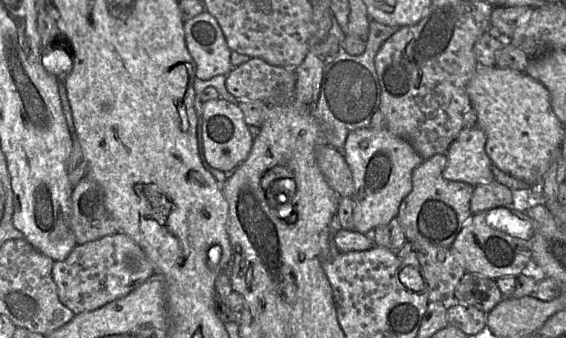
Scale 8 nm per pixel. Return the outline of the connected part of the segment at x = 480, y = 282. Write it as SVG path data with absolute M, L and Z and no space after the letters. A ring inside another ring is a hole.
M466 273L455 288L455 302L474 306L488 314L504 298L496 281Z

